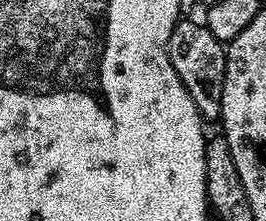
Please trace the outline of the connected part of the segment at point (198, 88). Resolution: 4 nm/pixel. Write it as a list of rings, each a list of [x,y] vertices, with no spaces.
[[[181,19],[176,22],[168,40],[168,54],[178,79],[182,79],[190,99],[194,99],[194,107],[198,107],[201,118],[205,122],[216,123],[219,122],[222,111],[222,87],[228,54],[225,42],[214,39],[214,35],[210,35],[208,26],[199,20],[196,21]]]

